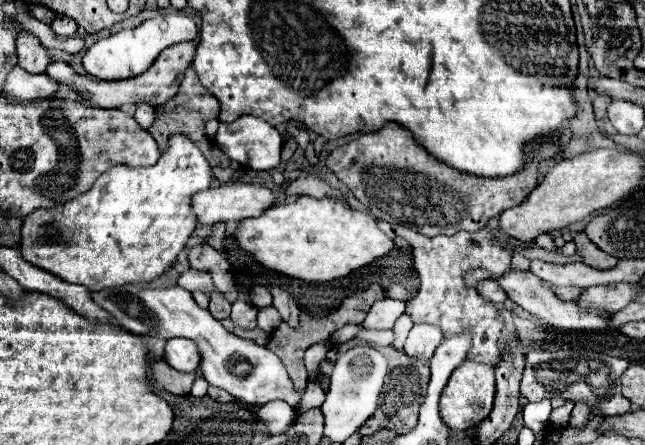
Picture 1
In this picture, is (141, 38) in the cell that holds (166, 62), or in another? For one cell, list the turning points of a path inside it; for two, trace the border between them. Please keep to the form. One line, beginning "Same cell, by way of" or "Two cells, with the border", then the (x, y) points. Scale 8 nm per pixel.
Two cells, with the border (106, 80), (121, 80), (139, 76), (155, 62), (159, 53), (168, 48), (168, 46), (173, 46), (180, 42), (193, 41)

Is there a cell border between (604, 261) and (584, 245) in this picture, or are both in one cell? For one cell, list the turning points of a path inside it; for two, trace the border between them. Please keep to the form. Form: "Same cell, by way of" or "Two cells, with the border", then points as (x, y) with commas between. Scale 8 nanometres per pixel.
Same cell, by way of (594, 255)

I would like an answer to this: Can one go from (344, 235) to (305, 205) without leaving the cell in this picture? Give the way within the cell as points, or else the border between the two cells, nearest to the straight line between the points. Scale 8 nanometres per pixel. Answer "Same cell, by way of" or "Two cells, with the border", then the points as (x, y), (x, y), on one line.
Same cell, by way of (321, 226)

